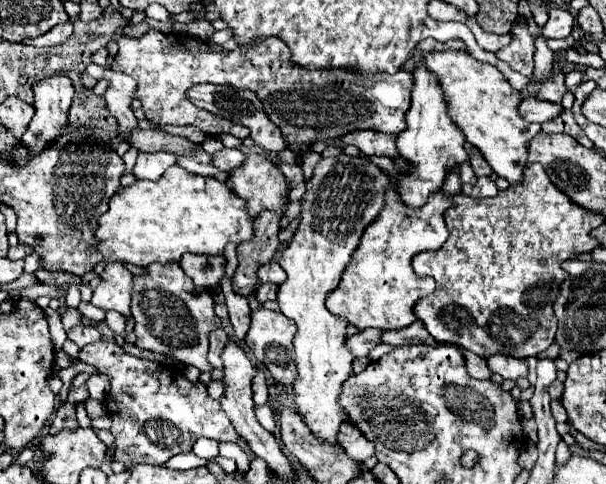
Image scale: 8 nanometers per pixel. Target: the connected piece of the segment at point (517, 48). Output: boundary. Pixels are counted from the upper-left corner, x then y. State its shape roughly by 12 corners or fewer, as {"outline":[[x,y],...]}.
{"outline":[[525,17],[513,21],[513,41],[495,55],[525,77],[533,73],[535,41]]}

